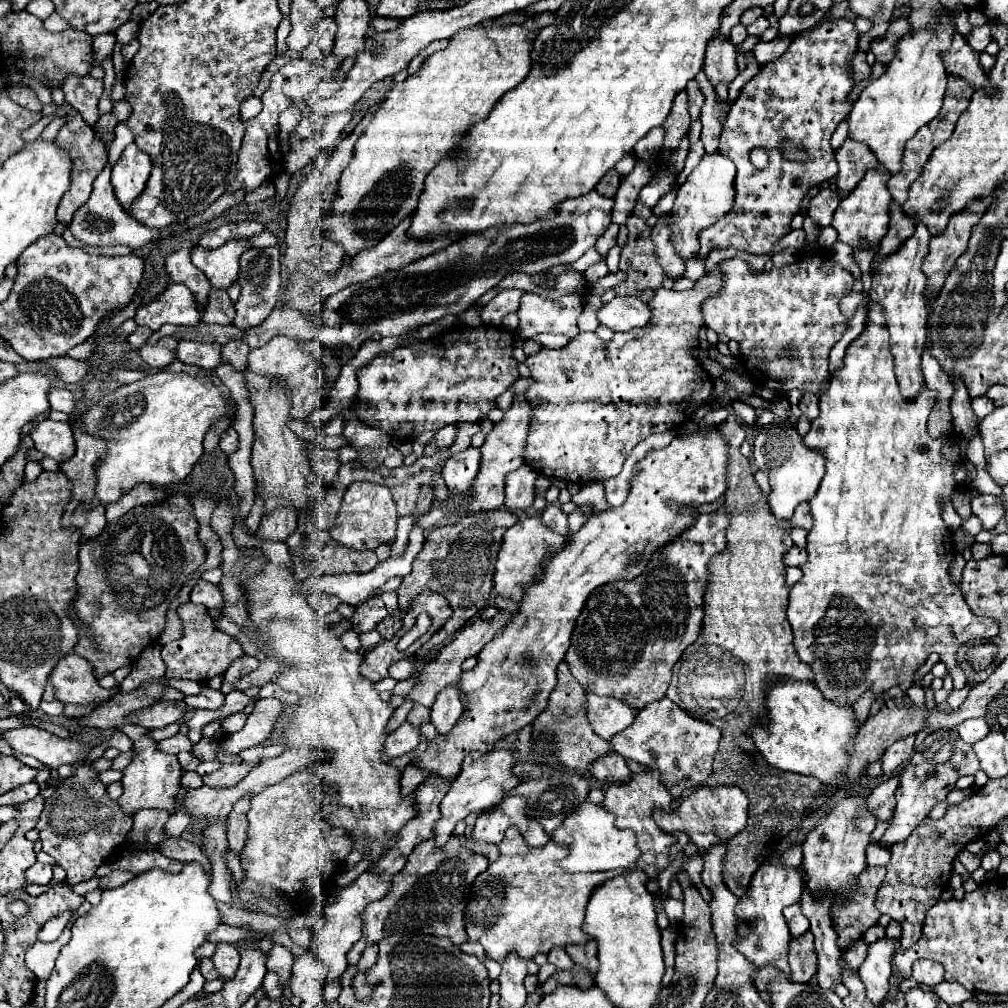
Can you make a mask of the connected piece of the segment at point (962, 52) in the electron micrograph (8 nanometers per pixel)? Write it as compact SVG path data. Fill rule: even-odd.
M960 32L952 34L952 48L942 56L946 72L950 76L960 76L974 86L974 90L988 90L990 94L996 92L992 84L988 84L988 74L980 66L980 52L972 50L972 46L962 38Z

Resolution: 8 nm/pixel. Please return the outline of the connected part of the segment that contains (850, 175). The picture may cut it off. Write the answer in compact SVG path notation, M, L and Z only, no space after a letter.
M846 138L840 150L836 150L836 162L838 162L838 176L836 186L840 188L840 198L848 196L856 184L864 178L864 174L872 168L878 168L876 156L860 142L854 142Z

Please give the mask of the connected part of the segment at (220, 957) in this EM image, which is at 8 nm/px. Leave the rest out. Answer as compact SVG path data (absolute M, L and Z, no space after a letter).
M220 942L220 944L216 944L216 954L212 956L212 962L214 962L214 966L216 966L216 970L220 972L222 978L232 978L238 970L240 954L234 948L234 944Z

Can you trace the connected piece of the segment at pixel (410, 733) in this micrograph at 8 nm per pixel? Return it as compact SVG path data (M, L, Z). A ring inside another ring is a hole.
M404 722L396 732L388 736L388 740L384 742L384 752L388 752L390 758L404 756L416 750L418 742L420 742L420 732L410 722Z

